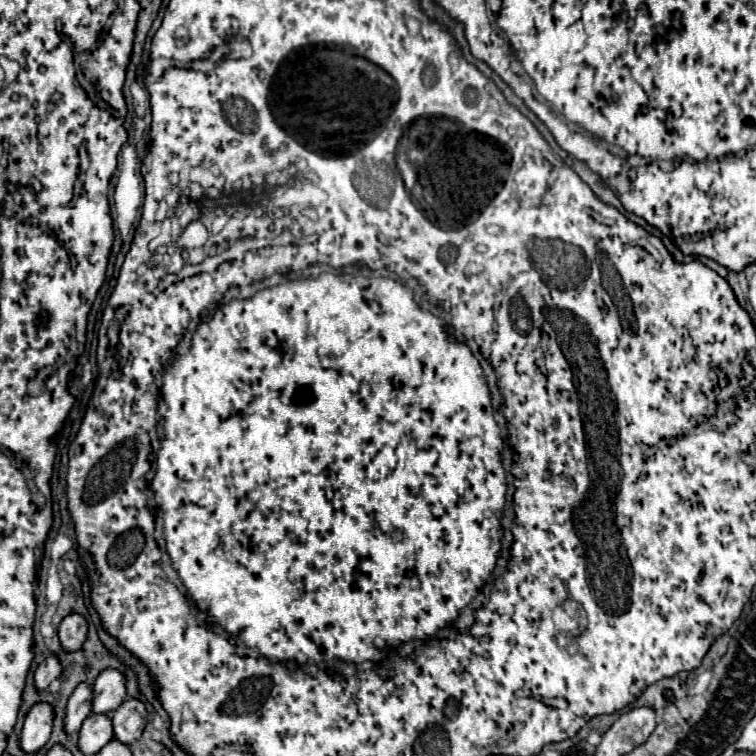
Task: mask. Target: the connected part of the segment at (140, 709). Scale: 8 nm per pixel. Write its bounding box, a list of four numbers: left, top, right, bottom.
[113,698,147,744]

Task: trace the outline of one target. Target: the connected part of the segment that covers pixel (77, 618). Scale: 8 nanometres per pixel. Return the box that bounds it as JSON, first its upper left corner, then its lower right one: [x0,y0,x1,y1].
[59,612,87,652]

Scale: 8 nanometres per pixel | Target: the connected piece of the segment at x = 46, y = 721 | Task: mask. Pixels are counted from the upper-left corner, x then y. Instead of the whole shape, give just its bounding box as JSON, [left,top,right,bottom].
[21,702,53,752]

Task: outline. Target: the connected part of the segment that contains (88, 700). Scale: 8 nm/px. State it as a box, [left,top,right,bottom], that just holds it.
[65,682,93,734]

